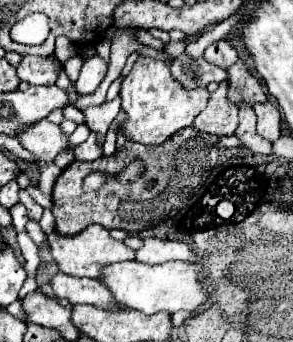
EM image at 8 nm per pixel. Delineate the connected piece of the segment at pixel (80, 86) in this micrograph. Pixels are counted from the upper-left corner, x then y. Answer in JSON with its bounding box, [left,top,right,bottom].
[76,58,108,94]

